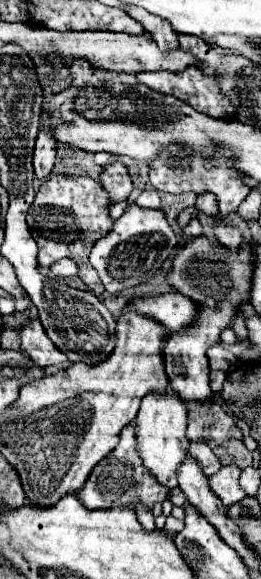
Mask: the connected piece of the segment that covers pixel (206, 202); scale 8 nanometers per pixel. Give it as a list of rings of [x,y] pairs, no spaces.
[[[213,194],[197,196],[197,210],[201,210],[209,218],[219,218],[219,206],[217,206],[217,198]]]

